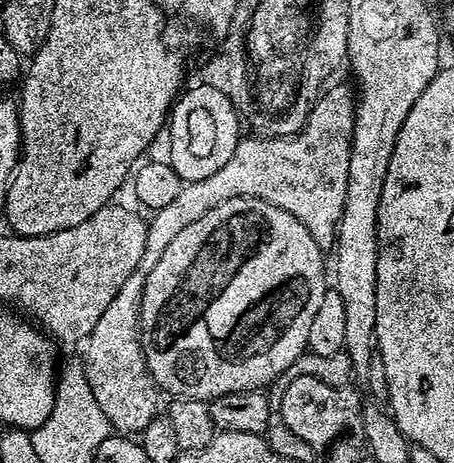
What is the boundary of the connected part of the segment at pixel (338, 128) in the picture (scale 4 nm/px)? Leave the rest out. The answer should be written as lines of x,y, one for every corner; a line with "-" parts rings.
342,83
329,87
327,86
322,91
327,90
319,99
313,100
310,115
297,135
284,139
239,138
232,157
228,157
227,163
220,165
220,169
216,169
216,173
212,173
212,177
204,177
204,181
183,183
180,193
176,193
176,198
170,204
164,205
164,209
155,211
149,216
146,244
138,270
132,273
132,277
128,277
128,281
124,281
124,285
120,285
120,293
116,293
116,297
112,297
112,305
108,305
108,309
104,309
100,321
96,321
96,329
92,329
92,333
84,340
84,346
81,348
83,351
80,362
83,372
86,374
88,389
95,399
96,405
99,406
100,412
107,418
115,432
126,437
137,436
156,417
154,399
150,396
152,387
145,373
142,349
138,344
138,305
142,299
142,286
146,284
146,272
150,271
152,265
159,260
160,253
164,253
164,249
168,247
172,237
176,237
176,233
188,229
188,225
192,225
192,221
200,221
200,217
204,217
204,213
216,209
224,201
259,199
261,203
271,203
273,207
278,207
284,213
294,217
300,225
304,225
304,229
314,239
318,248
333,248
334,236
338,233
338,222
344,209
344,193
348,189
348,157
350,156
350,137
354,132
356,95
351,88
349,91

